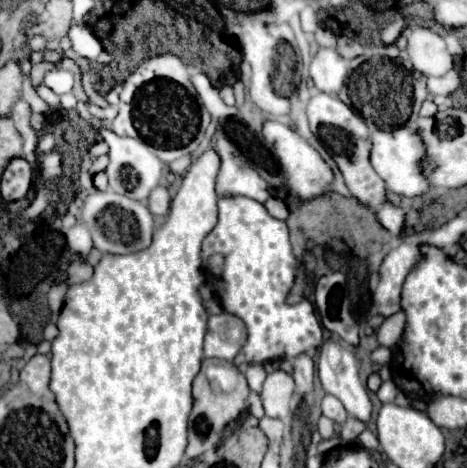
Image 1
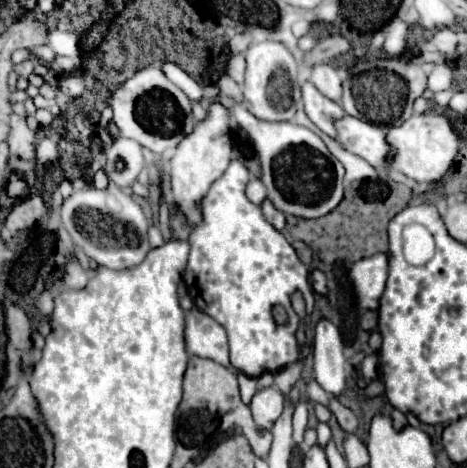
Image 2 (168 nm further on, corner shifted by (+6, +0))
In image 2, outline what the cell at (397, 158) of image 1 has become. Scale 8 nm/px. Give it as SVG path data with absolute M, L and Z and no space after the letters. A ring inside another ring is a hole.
M344 115L342 119L334 121L334 125L336 125L336 139L350 153L364 157L378 171L388 167L386 159L392 155L392 149L386 143L382 129L378 129L376 125L370 125L362 119L350 117L350 115Z

